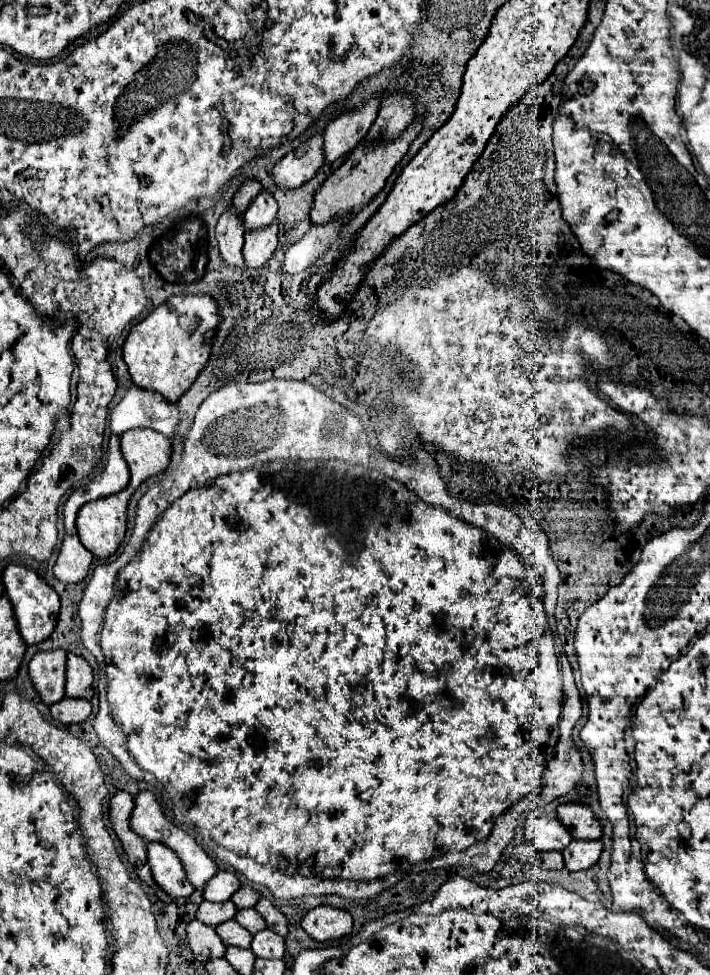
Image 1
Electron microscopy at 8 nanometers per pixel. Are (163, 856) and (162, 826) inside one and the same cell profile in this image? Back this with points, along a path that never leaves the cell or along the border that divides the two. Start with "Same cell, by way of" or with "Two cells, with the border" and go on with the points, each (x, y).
Two cells, with the border (147, 842), (162, 843), (162, 845), (173, 849), (180, 858), (180, 861), (182, 861), (188, 881), (192, 883), (195, 889)

